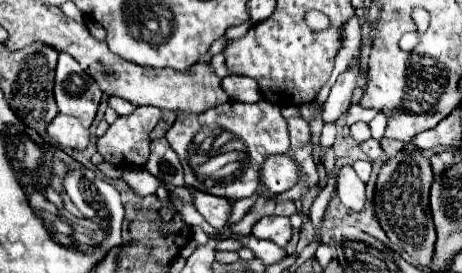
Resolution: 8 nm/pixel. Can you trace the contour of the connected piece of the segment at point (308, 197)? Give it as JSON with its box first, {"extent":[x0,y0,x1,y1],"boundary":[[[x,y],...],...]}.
{"extent":[300,186,320,216],"boundary":[[[312,186],[306,194],[302,194],[302,198],[300,198],[300,202],[302,202],[300,214],[302,214],[302,216],[308,216],[308,214],[310,214],[310,206],[312,206],[312,202],[316,200],[318,194],[320,194],[320,186]]]}

